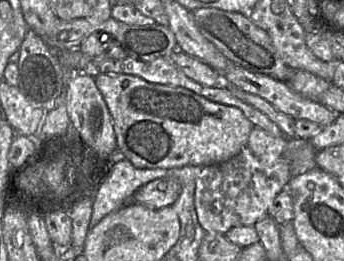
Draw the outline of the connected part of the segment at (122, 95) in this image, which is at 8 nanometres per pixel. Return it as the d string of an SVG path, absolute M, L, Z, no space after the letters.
M99 74L95 77L95 83L101 92L112 117L117 142L116 158L127 159L136 168L173 169L183 166L210 166L226 162L236 156L244 147L247 147L250 132L254 128L253 124L245 117L240 109L212 102L186 88L151 83L138 76L129 74Z

